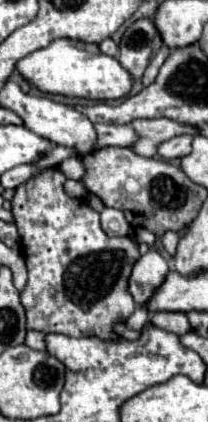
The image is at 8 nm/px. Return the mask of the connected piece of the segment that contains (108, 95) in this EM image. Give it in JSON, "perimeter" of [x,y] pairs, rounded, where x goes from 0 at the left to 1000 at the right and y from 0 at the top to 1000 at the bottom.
{"perimeter":[[[260,92],[231,111],[183,116],[77,145],[77,168],[202,220],[308,230],[519,239],[519,235],[577,235],[615,225],[615,216],[635,211],[635,182],[567,149],[558,135],[500,130],[471,116],[471,107],[356,92]]]}

